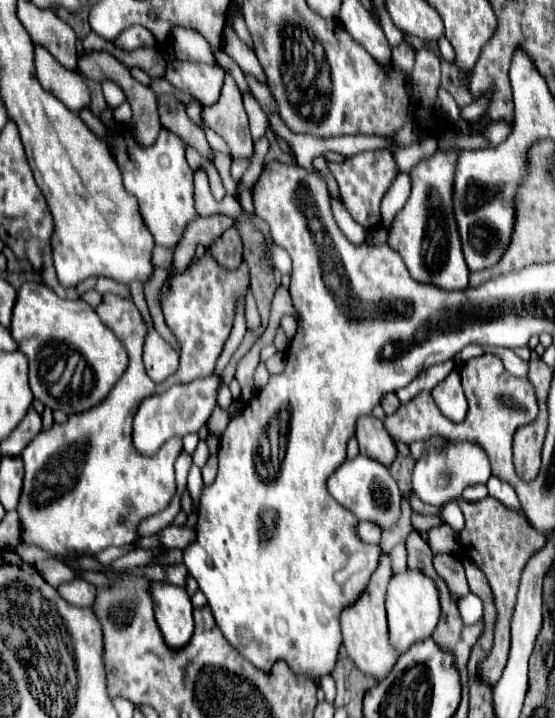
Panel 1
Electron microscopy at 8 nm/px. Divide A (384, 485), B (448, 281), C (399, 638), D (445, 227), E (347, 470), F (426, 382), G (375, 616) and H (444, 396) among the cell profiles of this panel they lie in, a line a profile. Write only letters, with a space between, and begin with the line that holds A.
A E
B D
C
F
G
H

